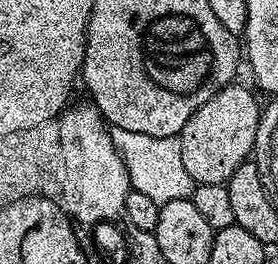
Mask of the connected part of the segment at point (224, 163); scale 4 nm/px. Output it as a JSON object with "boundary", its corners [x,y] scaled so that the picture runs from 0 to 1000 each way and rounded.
{"boundary":[[[856,322],[791,333],[763,379],[719,394],[719,409],[676,439],[676,470],[662,470],[651,508],[637,511],[662,636],[701,697],[813,701],[835,652],[849,652],[849,636],[863,636],[863,621],[892,610],[914,580],[942,402],[914,375],[910,337],[899,345],[892,330]]]}

